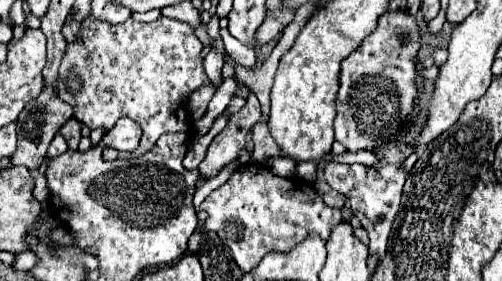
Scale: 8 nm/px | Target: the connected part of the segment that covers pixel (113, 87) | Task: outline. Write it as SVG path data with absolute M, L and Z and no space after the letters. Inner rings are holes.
M88 16L82 24L80 38L68 44L66 54L62 58L62 64L58 70L58 94L64 102L74 106L74 118L91 130L106 127L108 131L123 116L130 116L132 120L136 120L136 124L142 128L140 146L132 152L118 152L118 150L106 148L104 160L112 162L118 158L138 158L154 146L154 140L160 134L189 130L188 110L186 110L188 96L192 90L208 82L208 76L202 66L202 58L200 58L202 48L204 48L202 42L196 38L190 26L178 20L164 18L164 16L160 16L156 22L150 22L150 24L126 20L124 24L118 24L118 26L108 24L108 22L98 22L96 18ZM70 72L74 72L76 78L80 78L80 90L76 90L76 94L72 94L66 88L65 81L68 80Z

